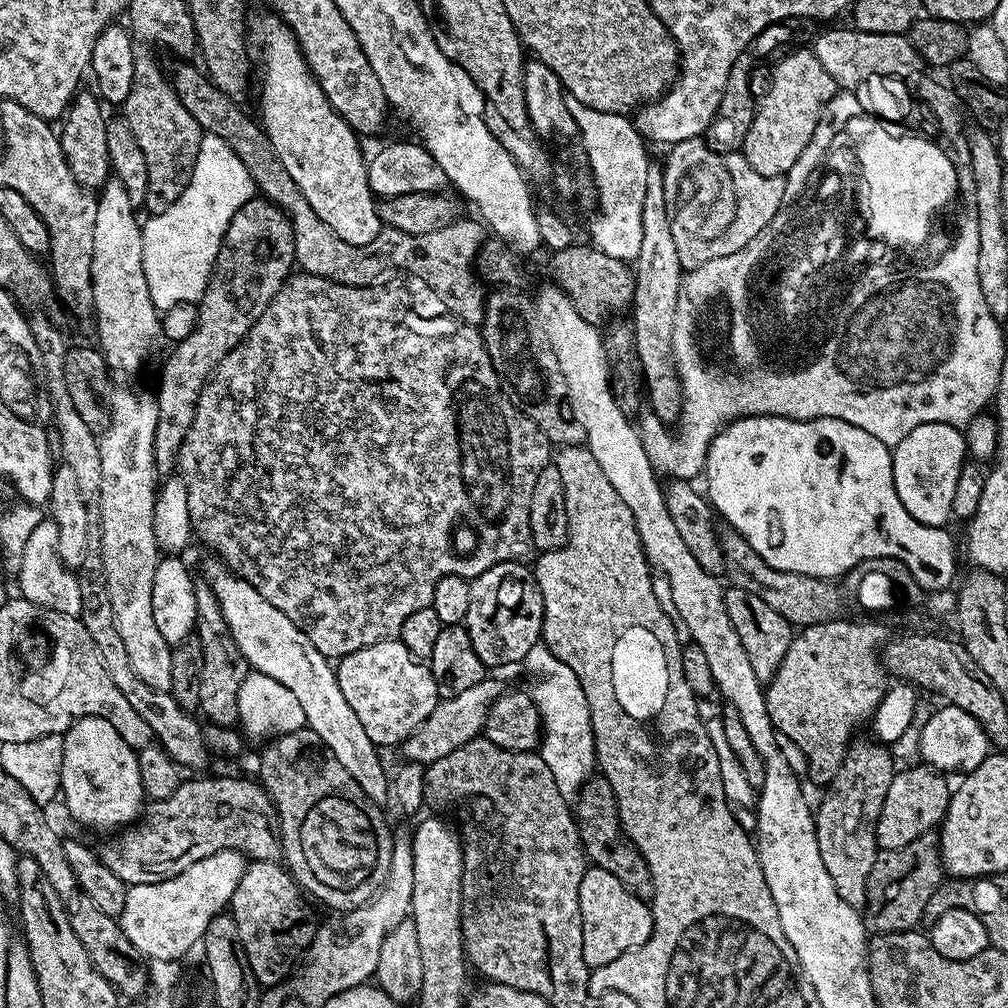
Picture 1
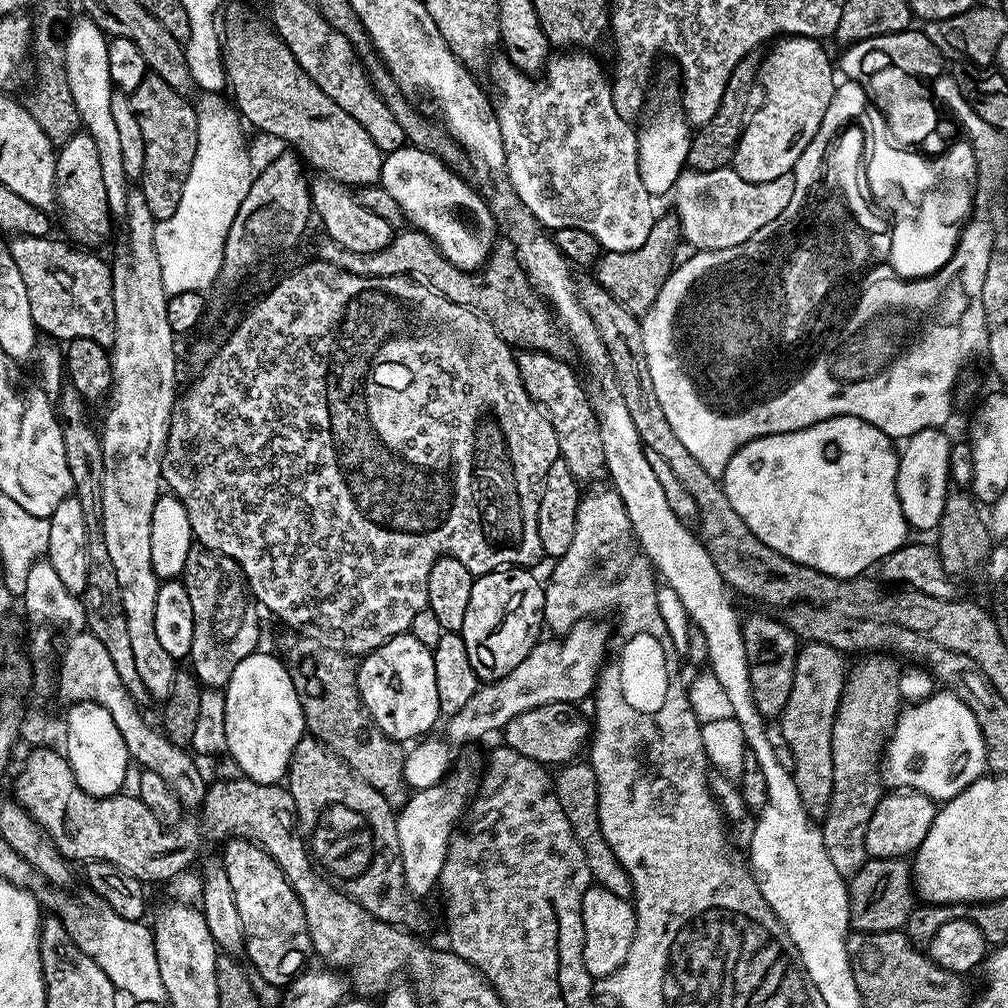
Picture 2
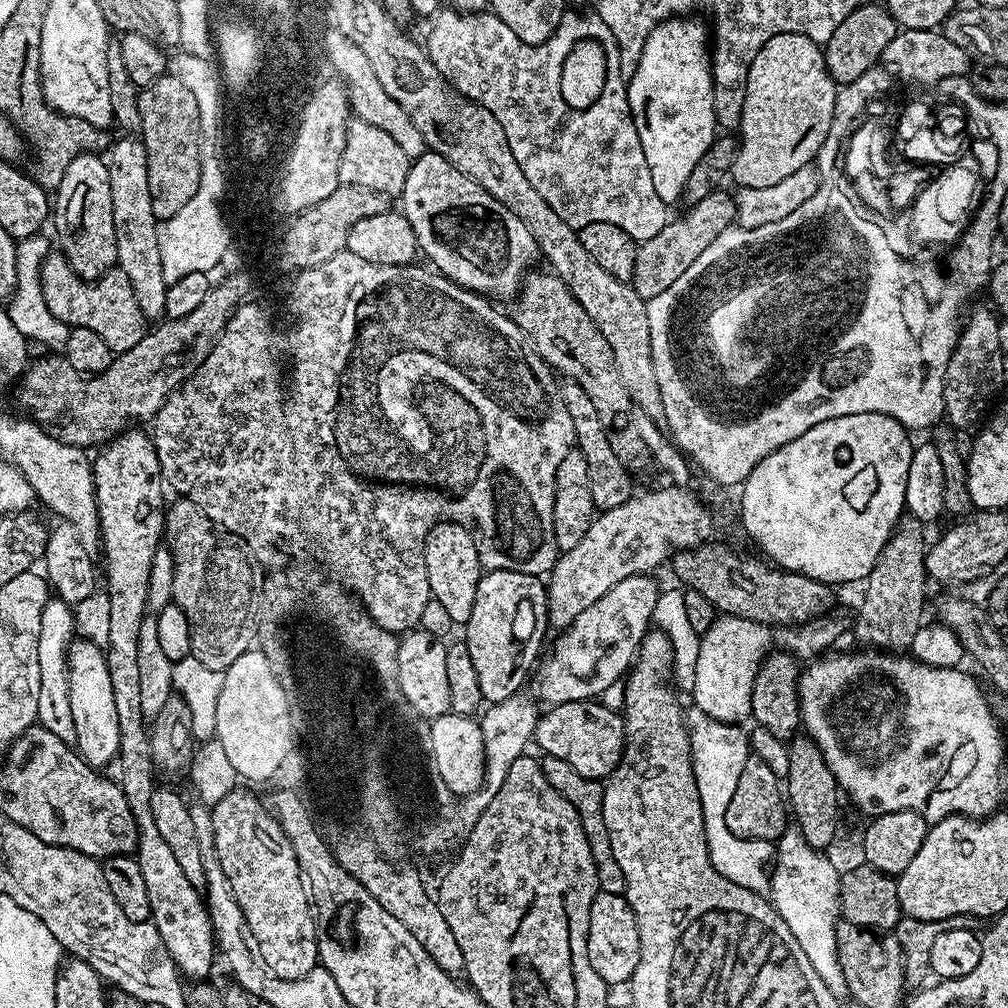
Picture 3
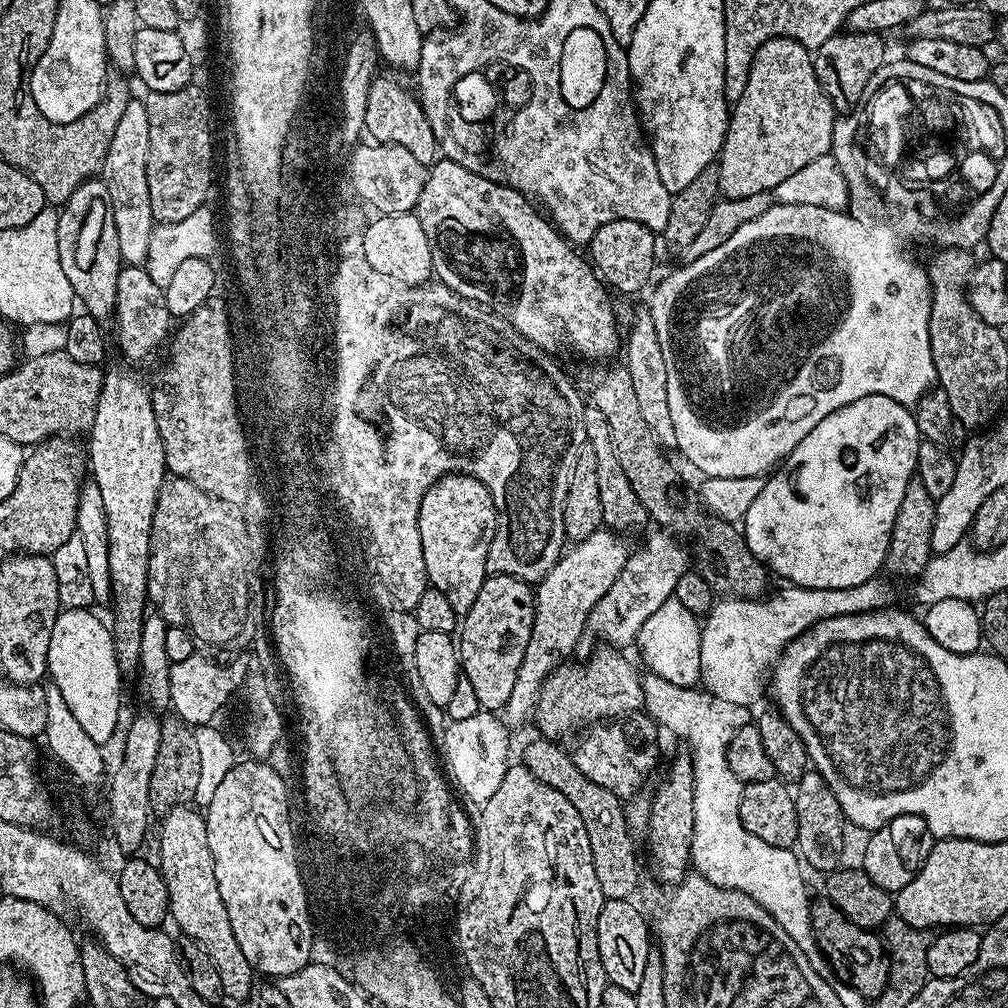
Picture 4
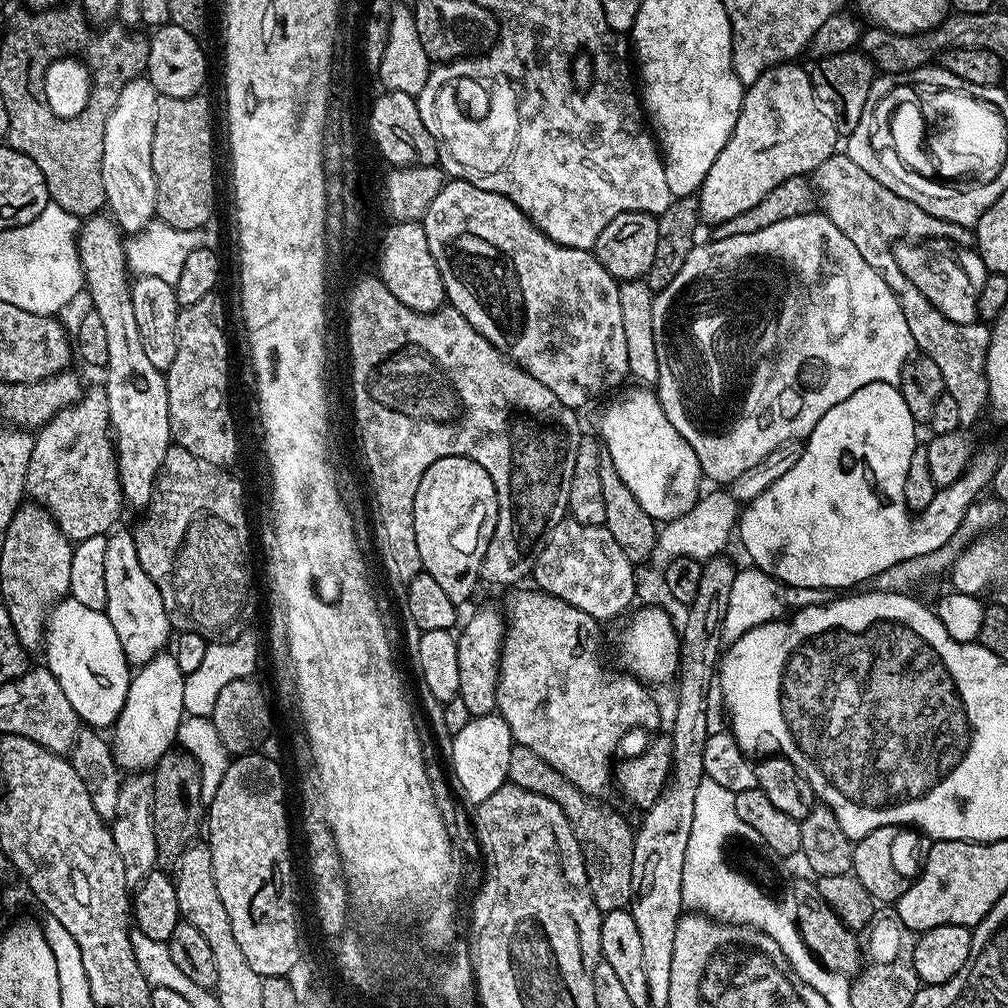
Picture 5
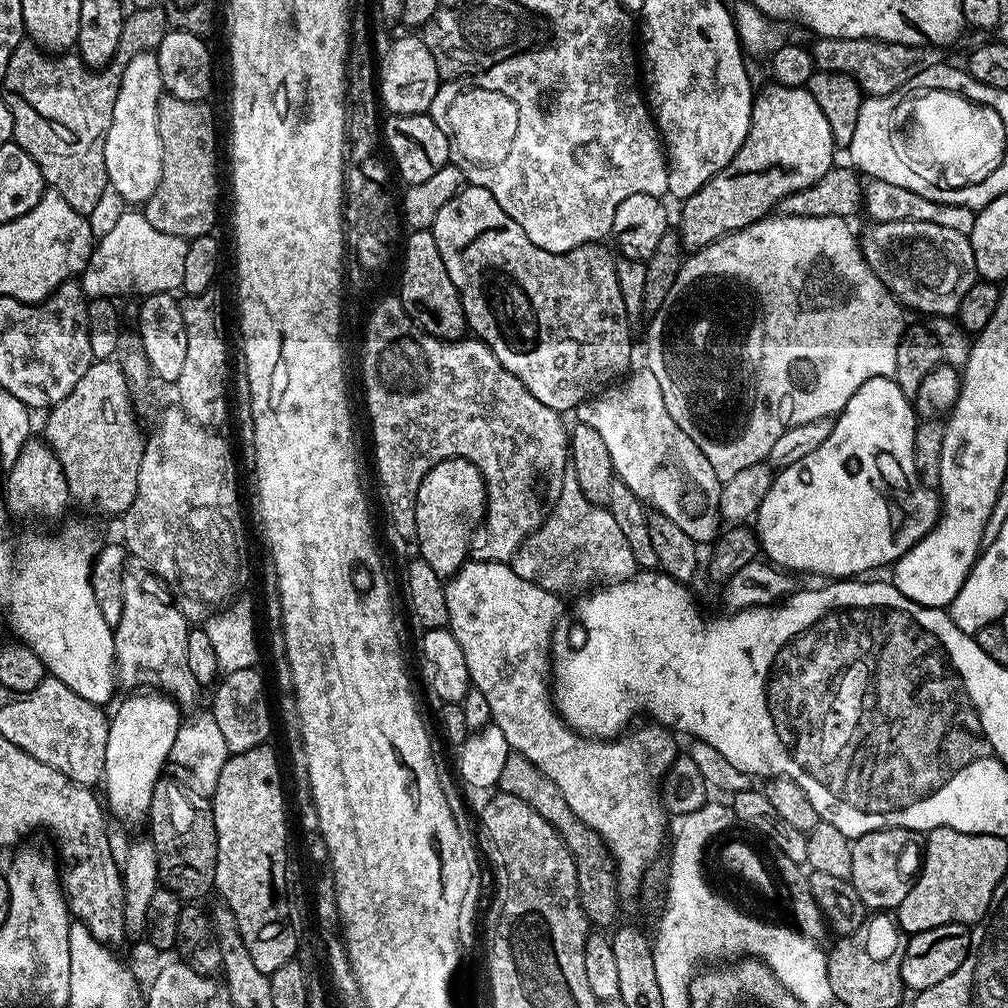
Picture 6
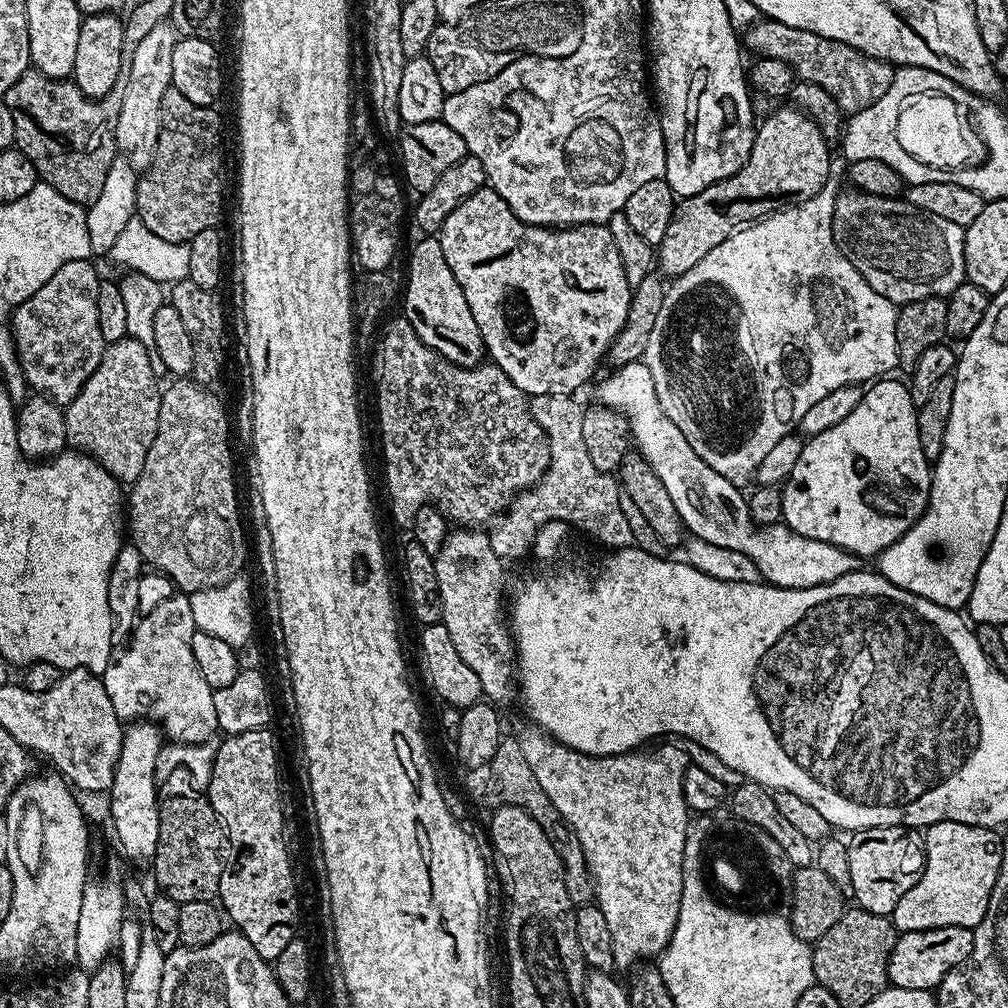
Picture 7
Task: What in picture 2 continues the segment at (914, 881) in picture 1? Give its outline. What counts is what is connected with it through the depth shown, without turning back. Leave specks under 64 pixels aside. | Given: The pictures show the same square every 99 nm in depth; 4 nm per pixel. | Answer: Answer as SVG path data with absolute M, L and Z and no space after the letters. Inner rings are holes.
M904 858L868 859L847 881L848 922L858 932L898 932L907 925L917 903L912 866Z

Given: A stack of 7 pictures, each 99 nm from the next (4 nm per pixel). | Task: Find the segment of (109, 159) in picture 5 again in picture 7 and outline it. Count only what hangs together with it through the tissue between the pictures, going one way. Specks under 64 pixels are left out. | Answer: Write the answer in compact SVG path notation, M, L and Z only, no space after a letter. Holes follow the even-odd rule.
M160 23L146 35L142 42L139 42L133 54L133 60L130 62L130 78L118 113L115 139L119 155L128 159L130 166L135 170L143 170L152 162L160 133L162 94L166 94L166 90L172 87L170 65L174 62L174 46L177 39L175 24Z

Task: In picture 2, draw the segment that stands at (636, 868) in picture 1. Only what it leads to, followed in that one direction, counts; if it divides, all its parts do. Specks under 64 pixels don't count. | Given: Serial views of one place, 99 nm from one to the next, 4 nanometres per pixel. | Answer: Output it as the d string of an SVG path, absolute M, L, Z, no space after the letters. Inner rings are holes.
M569 762L555 773L554 787L558 802L562 802L562 810L566 818L570 818L570 826L582 846L582 854L586 854L586 866L590 866L593 881L599 887L610 890L610 894L618 894L618 898L626 901L633 899L632 879L630 874L618 862L614 850L610 850L610 842L602 838L602 826L598 818L598 778L594 774L591 763Z

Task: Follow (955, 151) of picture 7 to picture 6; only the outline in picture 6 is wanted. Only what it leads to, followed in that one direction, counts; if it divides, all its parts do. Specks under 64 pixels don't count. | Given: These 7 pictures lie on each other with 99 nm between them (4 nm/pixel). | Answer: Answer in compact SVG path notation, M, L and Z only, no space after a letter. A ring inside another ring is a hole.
M927 90L919 93L912 101L908 146L916 164L925 168L942 167L950 174L950 178L967 184L984 180L987 174L998 167L1007 151L1005 131L996 122L988 128L985 120L978 116L979 109L970 100L956 92Z

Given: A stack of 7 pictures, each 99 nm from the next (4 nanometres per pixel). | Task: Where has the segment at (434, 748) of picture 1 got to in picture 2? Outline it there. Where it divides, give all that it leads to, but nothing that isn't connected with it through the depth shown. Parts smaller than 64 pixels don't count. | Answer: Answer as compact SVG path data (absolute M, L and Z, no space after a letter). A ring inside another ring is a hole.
M596 618L579 620L559 638L541 639L506 678L481 685L462 710L447 719L444 733L447 741L454 746L466 744L490 732L501 731L526 710L548 704L576 704L589 697L595 691L599 672L609 655L608 628L600 623L604 622Z

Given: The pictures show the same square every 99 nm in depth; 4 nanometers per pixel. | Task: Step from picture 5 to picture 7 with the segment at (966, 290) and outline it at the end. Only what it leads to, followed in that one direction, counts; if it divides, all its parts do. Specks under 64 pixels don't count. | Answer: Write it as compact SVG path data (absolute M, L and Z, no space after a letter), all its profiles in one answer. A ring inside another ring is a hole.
M847 190L839 197L835 197L834 203L836 209L832 215L832 233L834 234L834 242L838 246L838 250L842 250L842 254L856 267L858 274L862 274L862 278L866 278L866 282L870 282L870 286L878 294L882 294L882 298L886 298L891 304L902 305L916 302L918 298L926 298L927 296L947 296L954 290L958 290L958 286L965 283L964 274L964 229L959 228L954 222L949 222L946 218L938 218L938 214L930 214L923 212L921 208L915 208L913 204L909 204L907 199L897 198L894 196L875 196L874 194L866 194L865 192L857 192L855 190Z

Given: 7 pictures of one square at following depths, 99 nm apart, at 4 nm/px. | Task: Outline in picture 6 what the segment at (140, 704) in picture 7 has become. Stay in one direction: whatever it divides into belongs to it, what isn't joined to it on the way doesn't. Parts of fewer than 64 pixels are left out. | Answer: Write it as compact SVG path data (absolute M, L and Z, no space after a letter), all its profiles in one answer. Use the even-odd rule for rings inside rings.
M131 555L123 570L122 617L115 624L116 679L128 690L140 690L147 686L167 694L180 706L192 704L200 696L202 685L190 672L186 658L186 643L190 634L190 622L173 603L160 600L146 592L141 584L146 569L138 557Z

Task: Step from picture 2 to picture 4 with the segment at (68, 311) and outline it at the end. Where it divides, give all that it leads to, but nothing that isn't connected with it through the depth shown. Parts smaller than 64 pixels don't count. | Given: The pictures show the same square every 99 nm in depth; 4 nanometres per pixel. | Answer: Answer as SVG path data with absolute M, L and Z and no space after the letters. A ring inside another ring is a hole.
M139 264L121 267L114 321L116 320L116 340L128 359L144 360L164 339L164 343L169 339L174 328L174 317L167 309L164 291L161 284L150 278L147 267Z

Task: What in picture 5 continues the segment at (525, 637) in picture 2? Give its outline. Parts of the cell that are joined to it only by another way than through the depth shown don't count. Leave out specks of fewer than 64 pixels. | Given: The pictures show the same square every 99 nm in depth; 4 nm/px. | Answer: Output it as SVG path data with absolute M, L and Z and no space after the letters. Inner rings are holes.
M480 608L456 636L458 646L458 690L472 717L496 712L496 683L500 673L500 651L504 645L506 620L496 608Z

